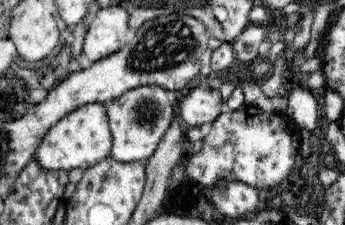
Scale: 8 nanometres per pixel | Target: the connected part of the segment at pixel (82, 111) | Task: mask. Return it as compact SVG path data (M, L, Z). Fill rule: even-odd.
M84 104L62 118L44 136L35 152L34 159L46 170L86 170L111 157L113 137L106 104Z

